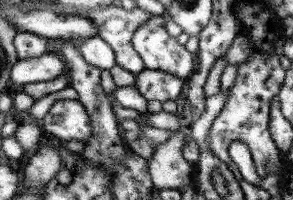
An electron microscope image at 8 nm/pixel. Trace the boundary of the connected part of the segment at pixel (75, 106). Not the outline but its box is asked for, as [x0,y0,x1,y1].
[43,99,94,146]

